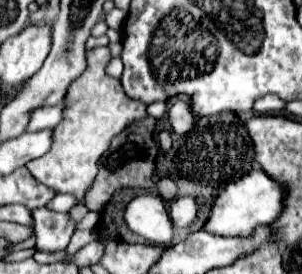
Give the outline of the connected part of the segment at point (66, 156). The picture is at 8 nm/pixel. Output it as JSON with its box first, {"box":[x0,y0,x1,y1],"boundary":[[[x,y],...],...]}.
{"box":[27,47,147,197],"boundary":[[[97,47],[87,51],[87,71],[71,83],[65,99],[65,117],[55,127],[55,141],[49,153],[27,163],[31,175],[43,183],[51,185],[57,193],[73,193],[83,197],[97,175],[97,161],[109,149],[111,139],[133,123],[147,117],[147,105],[125,95],[121,81],[107,75],[107,65],[111,61],[109,47]]]}

